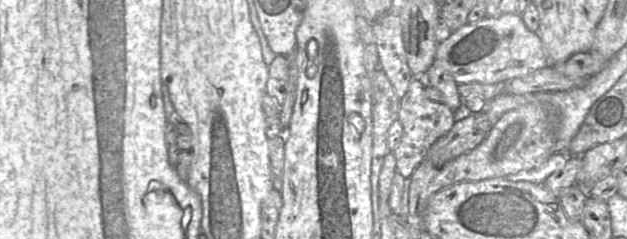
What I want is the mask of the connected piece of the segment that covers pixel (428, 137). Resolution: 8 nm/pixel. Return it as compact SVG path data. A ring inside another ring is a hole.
M412 79L407 92L400 98L397 120L402 124L403 135L392 154L396 159L396 172L406 179L426 159L426 154L433 143L446 134L456 122L454 112L444 103L430 100L425 94L425 88L420 81Z

